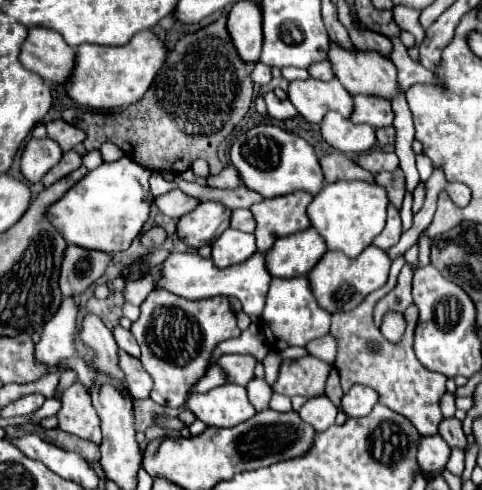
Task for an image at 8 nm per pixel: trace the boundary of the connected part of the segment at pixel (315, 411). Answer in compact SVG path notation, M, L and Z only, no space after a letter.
M318 396L318 398L310 398L300 408L298 414L304 422L310 422L316 432L322 432L322 430L326 430L334 424L334 418L336 418L338 410L326 396Z

